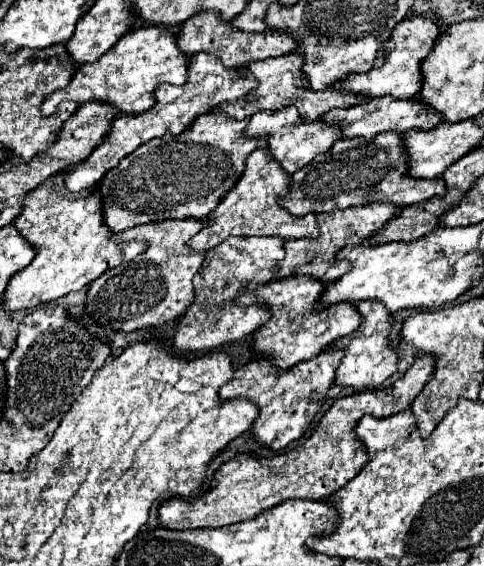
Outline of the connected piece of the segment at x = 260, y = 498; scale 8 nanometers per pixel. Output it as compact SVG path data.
M417 356L413 366L399 378L395 380L391 386L387 388L375 388L375 390L363 390L345 398L335 400L335 404L323 414L323 418L319 420L315 432L305 440L305 444L283 452L281 456L275 456L271 460L255 460L253 456L247 454L239 454L233 460L225 462L213 476L211 488L193 504L185 502L185 500L169 500L159 508L159 526L165 528L173 528L173 530L189 530L189 528L221 528L221 526L231 526L237 522L245 522L245 520L253 520L257 518L263 510L269 510L277 504L267 504L269 500L287 500L287 498L309 498L311 494L315 494L311 488L321 486L321 500L329 498L331 494L335 494L339 488L343 488L359 470L361 466L365 466L367 462L367 454L365 448L359 444L359 440L353 434L355 424L365 416L371 414L375 418L389 418L395 416L397 412L403 412L409 408L409 402L413 402L413 398L421 392L423 384L431 378L433 374L433 358L429 356Z

